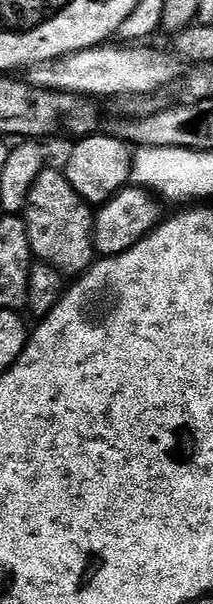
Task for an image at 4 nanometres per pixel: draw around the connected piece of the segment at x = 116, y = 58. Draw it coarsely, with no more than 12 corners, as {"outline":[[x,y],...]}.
{"outline":[[107,43],[28,70],[41,89],[146,97],[181,75],[179,58]]}

